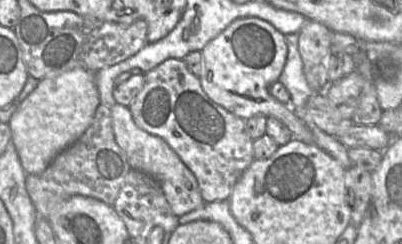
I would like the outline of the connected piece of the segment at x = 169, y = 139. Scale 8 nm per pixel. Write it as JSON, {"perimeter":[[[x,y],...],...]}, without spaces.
{"perimeter":[[[170,58],[144,74],[142,90],[128,109],[134,122],[161,137],[196,177],[205,203],[228,200],[242,174],[255,160],[245,120],[215,103],[183,59]]]}

